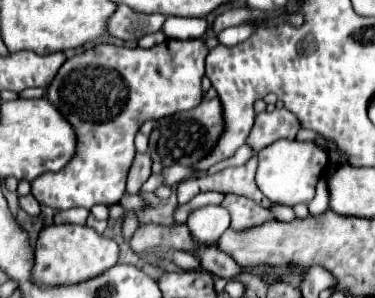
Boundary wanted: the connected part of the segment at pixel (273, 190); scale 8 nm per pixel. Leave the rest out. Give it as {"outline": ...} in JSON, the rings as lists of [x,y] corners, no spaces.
{"outline":[[[278,140],[264,150],[258,152],[258,170],[256,170],[256,184],[262,190],[262,194],[272,204],[308,204],[314,198],[318,180],[328,170],[328,154],[318,148],[312,142],[300,142],[300,140]]]}

